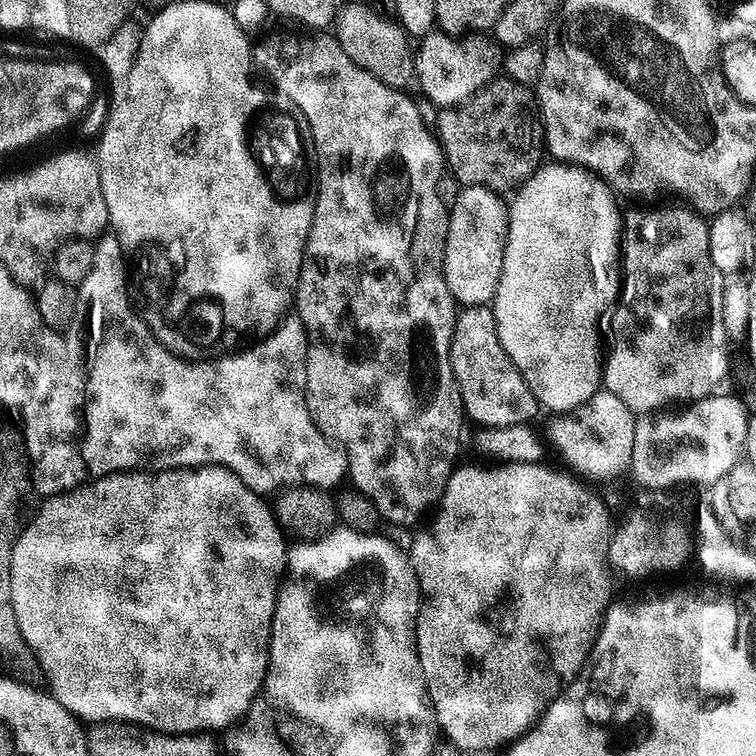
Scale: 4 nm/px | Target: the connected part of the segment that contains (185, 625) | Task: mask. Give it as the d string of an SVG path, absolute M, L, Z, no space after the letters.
M205 466L202 468L167 468L165 472L149 472L147 470L125 470L111 472L109 476L100 476L73 488L70 492L61 492L58 496L49 496L44 504L35 509L28 525L20 531L18 542L12 551L10 562L10 603L14 614L18 617L18 626L22 630L22 638L34 650L38 662L44 671L47 691L61 704L67 712L84 722L123 722L139 724L141 728L151 728L153 732L175 732L177 734L212 734L215 728L227 730L237 723L257 703L264 687L264 675L268 669L268 643L272 629L272 614L276 605L276 594L280 590L280 582L286 571L286 541L285 533L276 521L275 511L270 507L263 495L246 486L242 478L238 478L229 468Z

